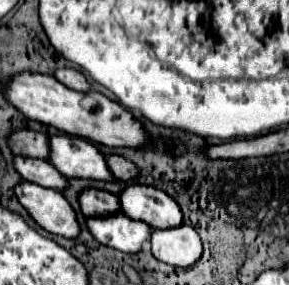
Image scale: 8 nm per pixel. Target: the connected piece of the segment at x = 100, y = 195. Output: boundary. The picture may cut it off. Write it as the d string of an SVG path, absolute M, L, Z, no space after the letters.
M83 189L79 193L79 205L85 217L99 217L99 215L111 215L121 211L119 199L103 189Z

